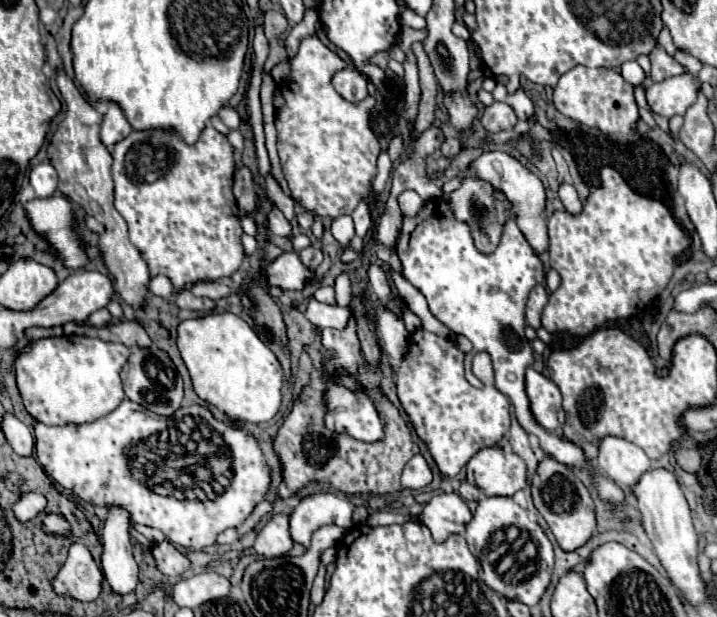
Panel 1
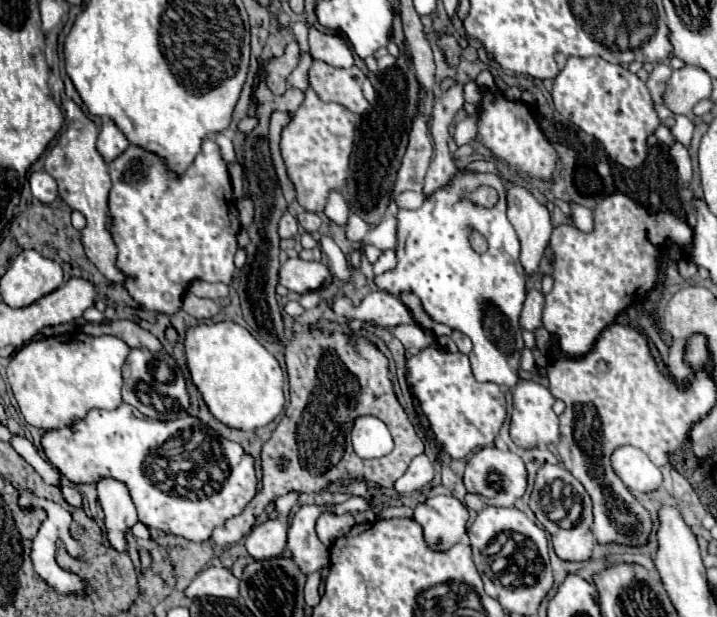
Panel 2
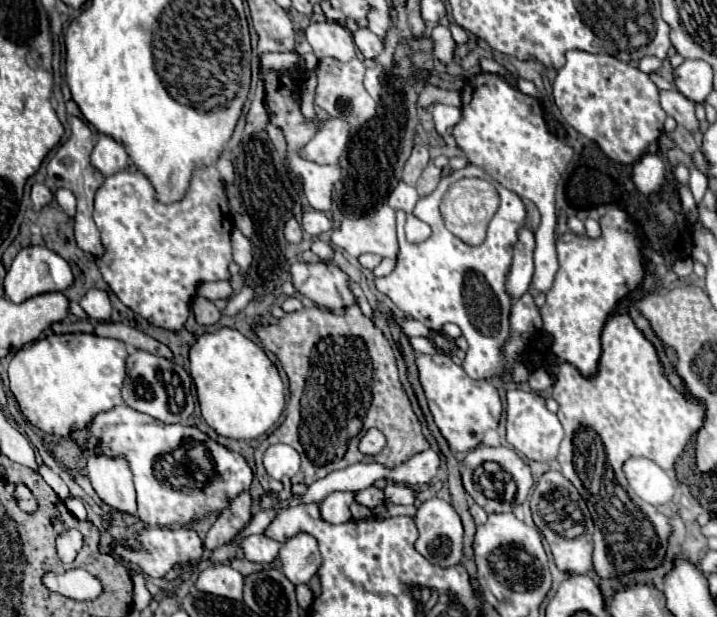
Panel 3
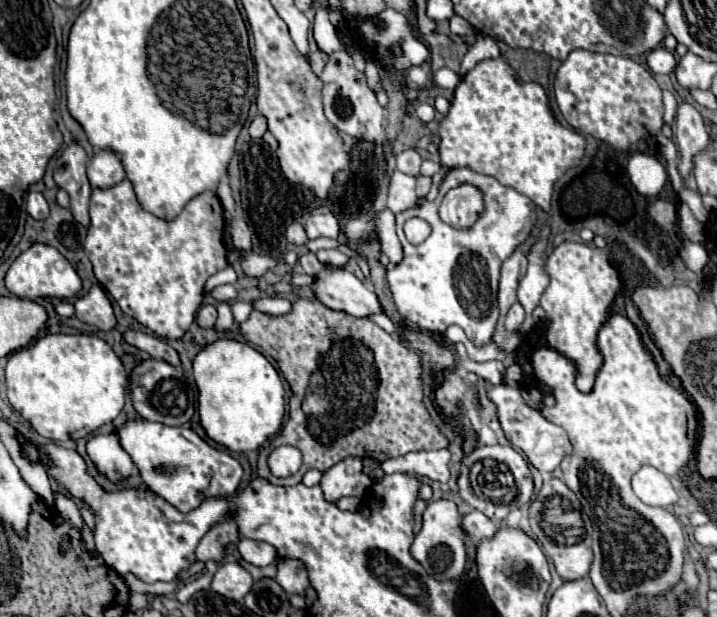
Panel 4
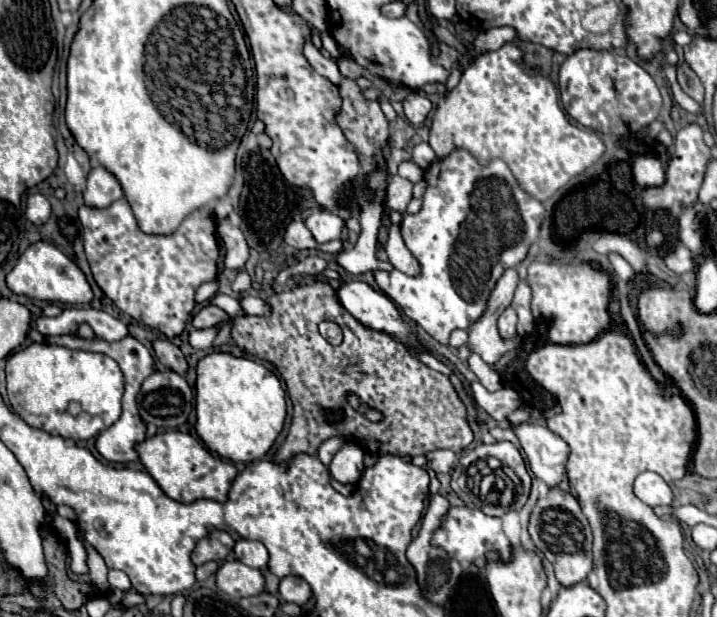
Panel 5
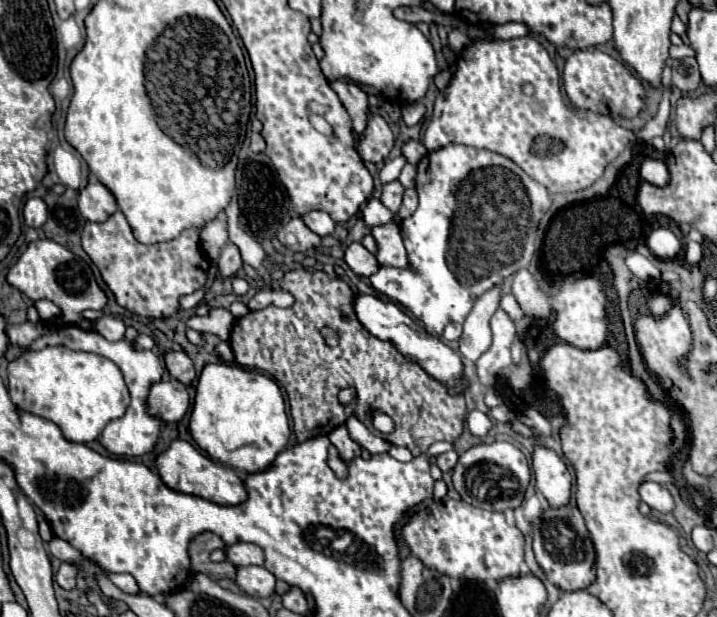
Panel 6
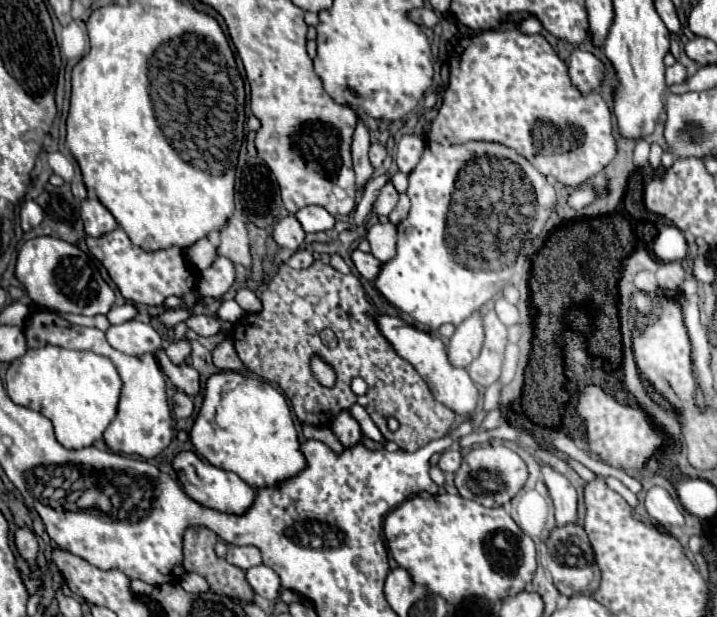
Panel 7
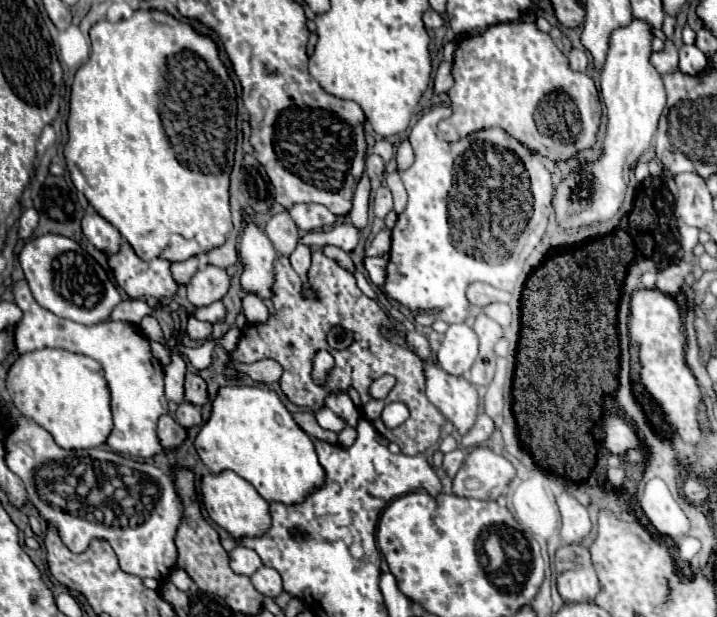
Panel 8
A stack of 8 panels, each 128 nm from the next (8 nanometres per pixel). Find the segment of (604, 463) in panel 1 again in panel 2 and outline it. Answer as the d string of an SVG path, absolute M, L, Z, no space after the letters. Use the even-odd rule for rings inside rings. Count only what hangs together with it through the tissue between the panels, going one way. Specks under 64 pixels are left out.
M622 446L612 456L612 468L618 472L620 480L632 490L642 494L652 494L662 484L662 472L652 460L634 446Z

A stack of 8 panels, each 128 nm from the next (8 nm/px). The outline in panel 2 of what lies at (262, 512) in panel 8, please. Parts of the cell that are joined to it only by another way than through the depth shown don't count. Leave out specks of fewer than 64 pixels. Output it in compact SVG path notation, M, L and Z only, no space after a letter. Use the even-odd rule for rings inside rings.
M122 404L116 410L94 408L80 422L46 432L42 448L48 460L72 482L98 482L102 476L122 480L130 488L142 524L192 542L208 540L218 524L224 524L230 516L238 516L256 494L254 458L244 454L240 444L224 440L212 428L188 414L178 420L160 422L144 418L136 408L130 408L130 404Z

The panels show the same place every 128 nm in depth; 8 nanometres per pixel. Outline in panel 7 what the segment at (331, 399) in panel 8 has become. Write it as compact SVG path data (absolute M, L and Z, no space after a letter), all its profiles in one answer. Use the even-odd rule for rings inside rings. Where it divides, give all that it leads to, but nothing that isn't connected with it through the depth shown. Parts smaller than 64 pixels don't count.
M342 410L334 422L332 422L332 432L338 436L338 440L342 442L344 448L350 448L354 444L358 444L358 440L362 440L362 430L360 424L350 416L348 410Z

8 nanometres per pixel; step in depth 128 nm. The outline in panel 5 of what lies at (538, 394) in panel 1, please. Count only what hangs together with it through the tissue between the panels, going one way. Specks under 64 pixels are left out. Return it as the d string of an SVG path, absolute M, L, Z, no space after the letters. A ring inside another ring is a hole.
M478 380L468 382L476 402L498 422L506 422L506 416L520 406L520 398L512 388L500 388L498 392L488 392ZM534 422L514 426L514 432L526 452L534 476L546 482L548 488L556 488L566 474L568 444L546 426Z

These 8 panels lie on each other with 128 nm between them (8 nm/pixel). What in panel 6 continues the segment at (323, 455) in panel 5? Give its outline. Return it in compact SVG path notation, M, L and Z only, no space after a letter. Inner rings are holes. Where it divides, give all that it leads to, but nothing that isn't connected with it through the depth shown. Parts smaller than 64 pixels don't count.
M351 416L346 424L351 438L372 455L389 451L391 444L371 433L356 416Z

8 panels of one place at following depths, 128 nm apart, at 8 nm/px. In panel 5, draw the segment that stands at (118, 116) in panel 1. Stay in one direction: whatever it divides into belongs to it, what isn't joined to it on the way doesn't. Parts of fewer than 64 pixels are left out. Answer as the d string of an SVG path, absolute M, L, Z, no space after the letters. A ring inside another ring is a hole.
M96 166L90 170L88 174L88 184L84 190L84 204L92 206L92 208L108 208L112 202L120 200L122 188L118 184L118 180L114 180L114 176L110 176L110 172L106 172L106 168Z

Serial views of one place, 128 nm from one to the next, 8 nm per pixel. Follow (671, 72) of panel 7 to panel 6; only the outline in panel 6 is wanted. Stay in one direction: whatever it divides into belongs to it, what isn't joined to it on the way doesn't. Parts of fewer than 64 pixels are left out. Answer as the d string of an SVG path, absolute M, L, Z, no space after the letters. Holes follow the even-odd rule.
M682 58L672 62L672 84L682 92L692 92L700 84L700 72L696 58Z

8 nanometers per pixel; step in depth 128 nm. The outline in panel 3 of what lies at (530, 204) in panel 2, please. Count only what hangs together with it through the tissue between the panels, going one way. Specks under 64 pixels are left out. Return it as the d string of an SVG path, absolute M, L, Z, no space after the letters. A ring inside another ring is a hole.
M522 228L518 232L518 242L514 246L514 260L506 276L506 292L512 298L512 302L516 302L530 286L530 276L534 274L532 252L534 252L534 234L528 228Z

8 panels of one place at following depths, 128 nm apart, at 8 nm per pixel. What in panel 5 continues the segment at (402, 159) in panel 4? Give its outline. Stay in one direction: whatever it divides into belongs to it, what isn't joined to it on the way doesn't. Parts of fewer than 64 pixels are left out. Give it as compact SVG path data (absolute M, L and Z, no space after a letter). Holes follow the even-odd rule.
M406 160L406 162L402 162L402 164L398 166L398 176L402 176L402 178L410 180L412 184L416 184L416 182L422 180L422 168L418 168L414 162Z

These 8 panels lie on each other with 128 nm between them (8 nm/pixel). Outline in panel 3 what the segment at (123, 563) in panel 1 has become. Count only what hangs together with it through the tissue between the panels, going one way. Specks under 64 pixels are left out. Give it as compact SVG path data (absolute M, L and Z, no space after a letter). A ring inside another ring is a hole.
M88 454L88 478L96 494L112 508L126 514L136 514L136 492L132 484L132 472L124 456Z

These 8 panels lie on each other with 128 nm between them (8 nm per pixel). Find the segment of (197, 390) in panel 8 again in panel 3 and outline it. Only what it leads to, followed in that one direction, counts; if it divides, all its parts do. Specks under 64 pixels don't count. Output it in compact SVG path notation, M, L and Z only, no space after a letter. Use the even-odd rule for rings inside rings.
M104 322L104 324L96 324L96 334L98 336L108 336L108 338L116 338L128 346L134 346L138 350L146 350L150 354L156 356L164 356L164 358L172 358L170 348L166 348L162 342L154 340L152 336L128 326L128 324L112 324L112 322Z

